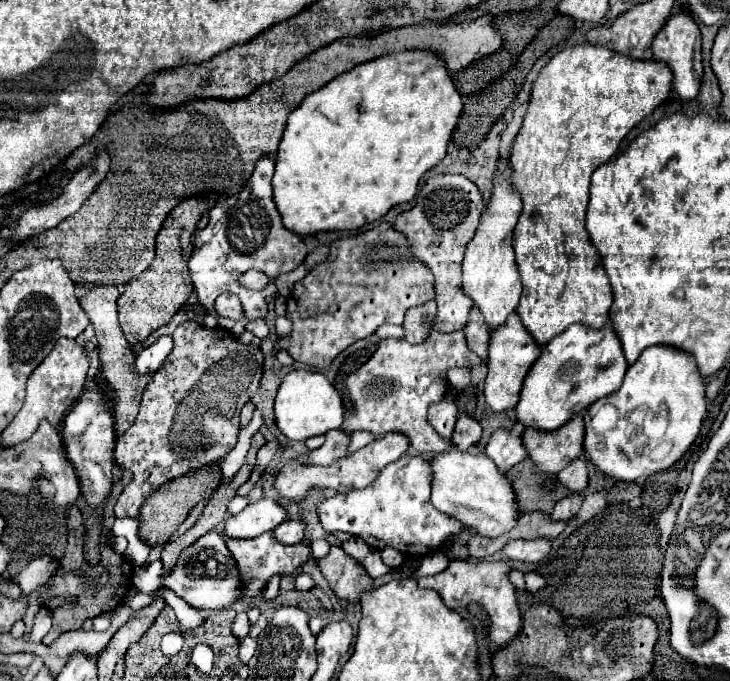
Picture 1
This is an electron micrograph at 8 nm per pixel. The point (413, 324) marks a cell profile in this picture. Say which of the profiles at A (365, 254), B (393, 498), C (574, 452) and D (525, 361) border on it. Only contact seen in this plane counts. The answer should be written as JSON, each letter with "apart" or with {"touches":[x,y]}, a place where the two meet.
{"A":{"touches":[413,307]},"B":"apart","C":"apart","D":"apart"}

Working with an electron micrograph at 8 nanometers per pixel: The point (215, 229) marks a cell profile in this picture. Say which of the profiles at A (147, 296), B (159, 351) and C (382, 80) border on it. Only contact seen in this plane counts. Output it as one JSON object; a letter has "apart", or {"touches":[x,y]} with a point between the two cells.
{"A":{"touches":[188,260]},"B":"apart","C":{"touches":[275,203]}}

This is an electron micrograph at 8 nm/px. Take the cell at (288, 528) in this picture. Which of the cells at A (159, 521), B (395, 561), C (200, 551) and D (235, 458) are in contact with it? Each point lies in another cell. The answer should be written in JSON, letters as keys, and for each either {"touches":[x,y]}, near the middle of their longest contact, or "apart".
{"A":"apart","B":"apart","C":"apart","D":"apart"}

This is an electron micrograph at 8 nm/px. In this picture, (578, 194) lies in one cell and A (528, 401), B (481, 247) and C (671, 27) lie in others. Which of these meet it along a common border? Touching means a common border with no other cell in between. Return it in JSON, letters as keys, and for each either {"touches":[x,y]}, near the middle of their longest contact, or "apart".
{"A":{"touches":[575,323]},"B":{"touches":[514,229]},"C":{"touches":[670,69]}}

